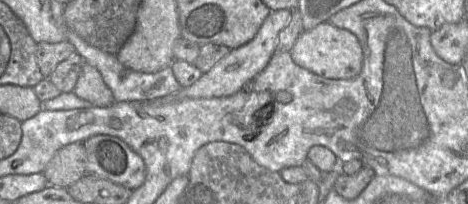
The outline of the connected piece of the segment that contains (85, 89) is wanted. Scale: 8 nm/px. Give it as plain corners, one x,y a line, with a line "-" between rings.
89,63
84,64
73,92
96,107
107,107
115,103
113,93
100,71

